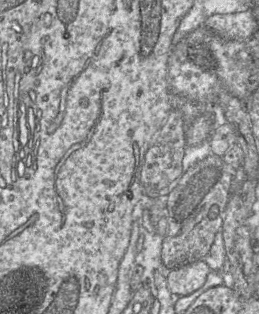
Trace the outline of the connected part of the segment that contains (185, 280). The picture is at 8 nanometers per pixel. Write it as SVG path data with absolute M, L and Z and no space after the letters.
M204 260L170 270L166 277L168 289L174 297L190 295L204 285L210 271Z

